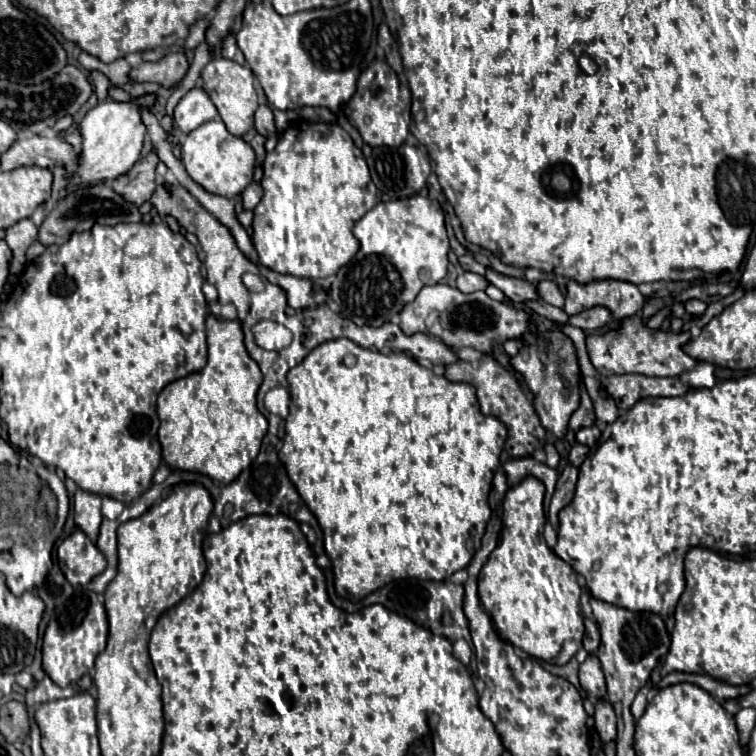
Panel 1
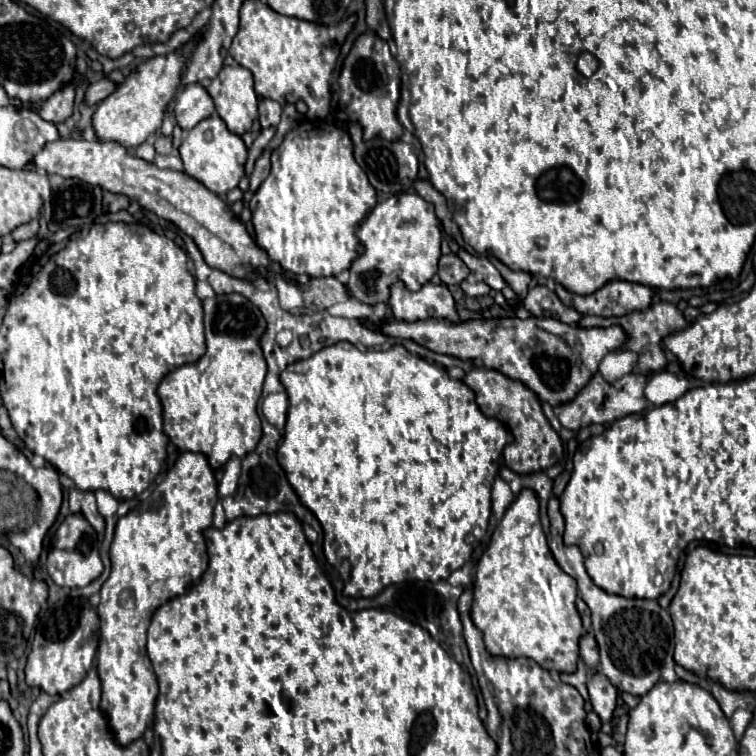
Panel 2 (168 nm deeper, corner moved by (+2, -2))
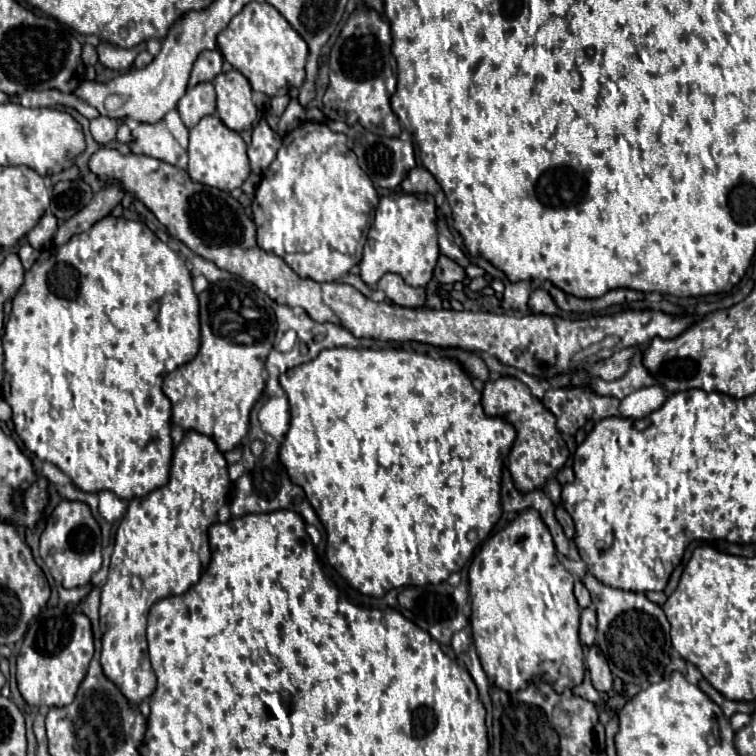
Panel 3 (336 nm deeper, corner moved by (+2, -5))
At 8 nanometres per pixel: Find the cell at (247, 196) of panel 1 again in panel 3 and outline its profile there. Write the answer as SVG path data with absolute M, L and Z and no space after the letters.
M261 116L258 125L252 133L252 143L248 147L248 159L254 175L264 175L270 167L270 163L276 157L276 151L280 147L280 135L272 131L266 123L264 116Z

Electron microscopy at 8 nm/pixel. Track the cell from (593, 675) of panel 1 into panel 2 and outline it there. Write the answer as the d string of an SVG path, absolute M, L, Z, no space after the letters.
M588 632L580 638L580 656L588 664L590 672L596 672L598 670L598 648L596 648L596 640Z

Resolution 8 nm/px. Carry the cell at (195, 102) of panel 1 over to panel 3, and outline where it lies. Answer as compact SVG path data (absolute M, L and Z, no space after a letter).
M198 83L190 87L186 95L178 101L178 113L188 129L192 129L202 117L216 111L216 93L212 83Z

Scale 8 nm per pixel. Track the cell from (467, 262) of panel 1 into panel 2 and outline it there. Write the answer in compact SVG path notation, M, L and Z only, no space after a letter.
M446 254L438 262L438 276L446 286L460 284L462 280L466 280L468 274L470 274L468 266L456 254Z

